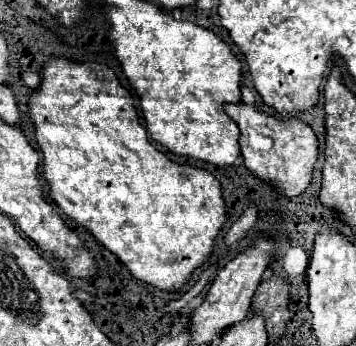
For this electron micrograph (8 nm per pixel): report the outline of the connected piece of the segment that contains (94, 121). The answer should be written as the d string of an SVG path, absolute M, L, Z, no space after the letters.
M50 59L44 65L42 83L32 91L28 105L30 119L36 125L36 141L44 153L44 177L60 211L86 227L136 279L160 291L176 293L214 251L216 235L228 219L222 189L208 171L172 163L150 143L130 91L120 83L112 83L114 79L112 69L104 65L72 63L68 59Z

